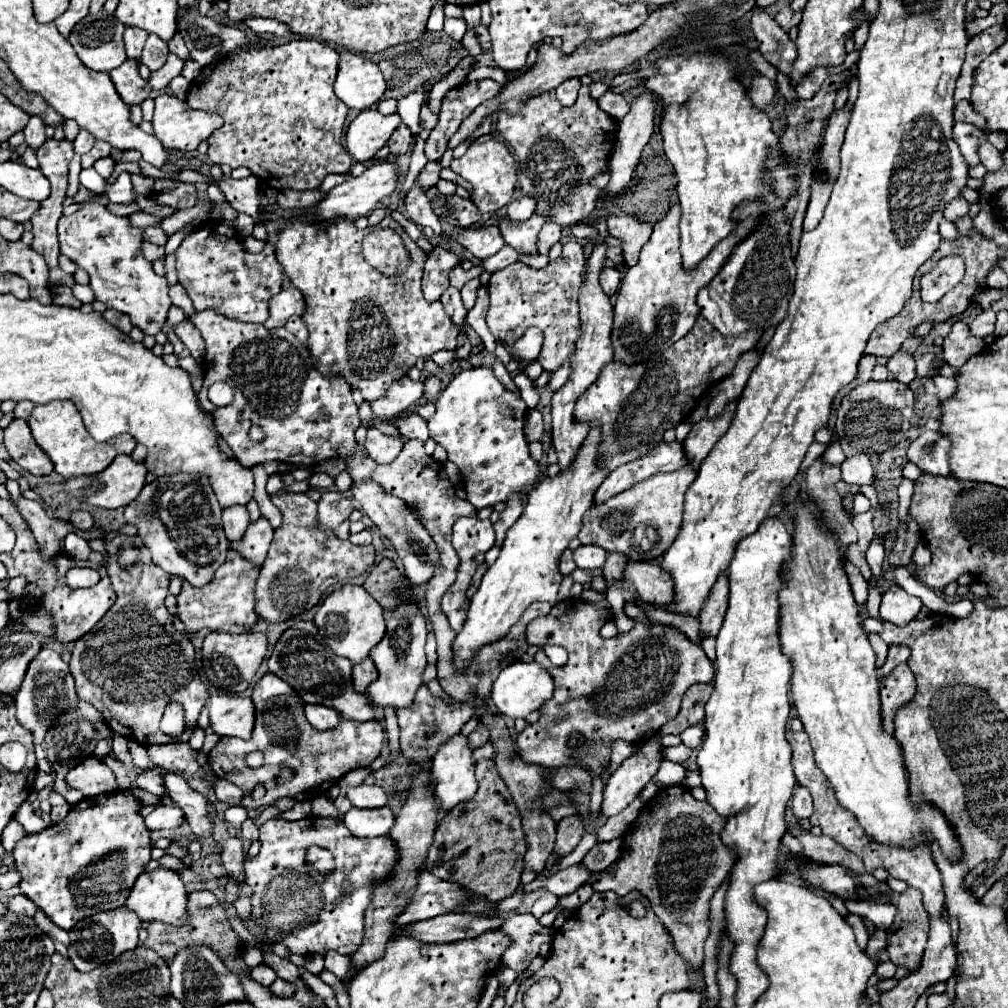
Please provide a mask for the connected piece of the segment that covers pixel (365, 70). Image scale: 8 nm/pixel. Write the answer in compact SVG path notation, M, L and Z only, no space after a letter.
M342 50L334 92L344 104L348 104L348 108L366 110L382 100L386 82L378 64L362 58L356 52Z

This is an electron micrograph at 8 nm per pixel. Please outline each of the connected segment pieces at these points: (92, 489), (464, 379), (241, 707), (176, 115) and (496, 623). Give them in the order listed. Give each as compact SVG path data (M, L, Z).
M120 454L120 456L116 456L116 460L104 472L90 474L90 476L78 476L78 478L66 480L64 482L64 490L70 492L76 498L82 498L84 502L88 502L92 506L112 508L114 510L114 508L128 506L140 494L140 490L146 484L146 474L148 474L148 470L146 470L144 462L136 462L128 454Z
M486 366L462 370L438 394L436 412L428 420L430 438L448 452L448 460L462 472L468 502L476 510L504 502L510 492L528 492L536 484L538 464L530 458L524 436L526 414L526 402L510 392Z
M212 694L210 702L210 728L218 736L238 736L248 740L254 728L254 702L250 696Z
M162 94L156 98L156 110L154 110L154 136L162 142L164 148L172 148L172 150L180 150L180 152L194 152L200 142L208 140L210 134L214 130L218 130L224 124L222 116L214 114L214 112L204 112L204 110L196 110L190 108L186 104L186 100L180 100L176 96L168 96Z
M594 426L590 428L590 434L586 436L568 470L556 474L554 478L546 476L536 488L530 490L526 508L508 530L498 560L488 568L478 592L472 596L468 620L454 642L456 668L466 668L478 648L506 636L510 626L520 620L522 612L532 602L558 602L556 594L562 582L558 560L568 548L568 542L578 536L582 528L582 516L592 506L598 486L608 476L608 470L598 466L598 444L600 428Z

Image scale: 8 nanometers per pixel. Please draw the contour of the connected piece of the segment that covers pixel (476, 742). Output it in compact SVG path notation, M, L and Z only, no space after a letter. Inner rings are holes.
M478 724L476 730L470 734L470 746L472 746L472 748L478 748L478 746L486 744L488 740L490 740L490 732L488 732L488 728L482 726L482 724Z

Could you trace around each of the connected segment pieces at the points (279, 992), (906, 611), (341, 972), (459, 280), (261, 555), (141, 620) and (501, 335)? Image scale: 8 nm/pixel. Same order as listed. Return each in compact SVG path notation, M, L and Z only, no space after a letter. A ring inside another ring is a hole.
M276 978L274 984L270 986L270 990L274 992L274 996L282 996L282 998L290 998L294 994L294 984L282 980L282 978Z
M892 584L884 594L882 594L882 604L880 604L880 618L884 622L892 622L896 626L906 626L922 608L922 600L916 596L906 594L900 586Z
M326 952L326 970L330 970L332 974L336 974L340 980L346 978L352 962L350 962L350 956L342 956L338 952Z
M456 264L456 268L452 268L452 274L450 274L450 286L462 288L468 280L472 280L472 278L476 278L476 276L480 276L480 274L476 272L476 266L472 268L472 272L466 272L466 270L462 270L460 264Z
M260 518L258 522L252 522L240 542L232 542L232 548L242 554L246 560L250 560L256 566L262 566L272 542L274 530L268 524L266 518Z
M116 534L108 544L108 576L118 594L118 600L106 612L106 616L96 624L92 632L82 636L72 652L70 670L76 680L76 694L82 700L94 704L104 716L110 728L134 742L144 746L170 744L174 740L188 742L196 728L200 710L208 700L208 688L196 672L196 658L192 642L176 632L172 626L174 616L166 610L164 600L168 596L168 586L172 576L158 568L150 552L140 546L140 560L124 570L118 566L118 548L128 536ZM168 702L178 702L184 706L184 732L174 738L160 730L160 718Z
M566 242L560 258L552 260L542 270L534 270L522 262L516 262L494 272L488 282L490 306L486 314L486 324L494 338L514 346L514 342L522 338L530 326L538 326L544 330L544 346L536 362L548 372L558 370L562 362L572 356L574 344L580 336L578 290L582 286L582 268L582 246L578 242Z

